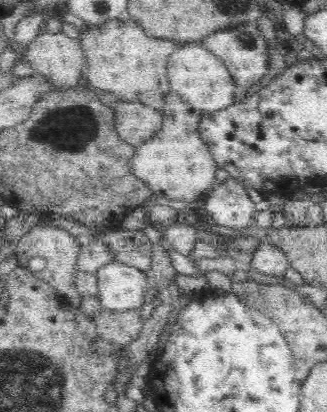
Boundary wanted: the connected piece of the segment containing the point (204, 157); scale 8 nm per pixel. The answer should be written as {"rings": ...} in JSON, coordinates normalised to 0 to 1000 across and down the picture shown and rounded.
{"rings":[[[526,218],[505,233],[492,269],[505,277],[495,311],[483,316],[477,330],[465,330],[459,340],[446,340],[416,357],[416,374],[398,383],[398,410],[422,434],[453,444],[453,454],[465,459],[471,476],[520,485],[560,485],[587,495],[618,476],[618,466],[639,466],[654,451],[657,422],[667,413],[664,393],[606,320],[606,303],[624,272],[587,260]]]}

